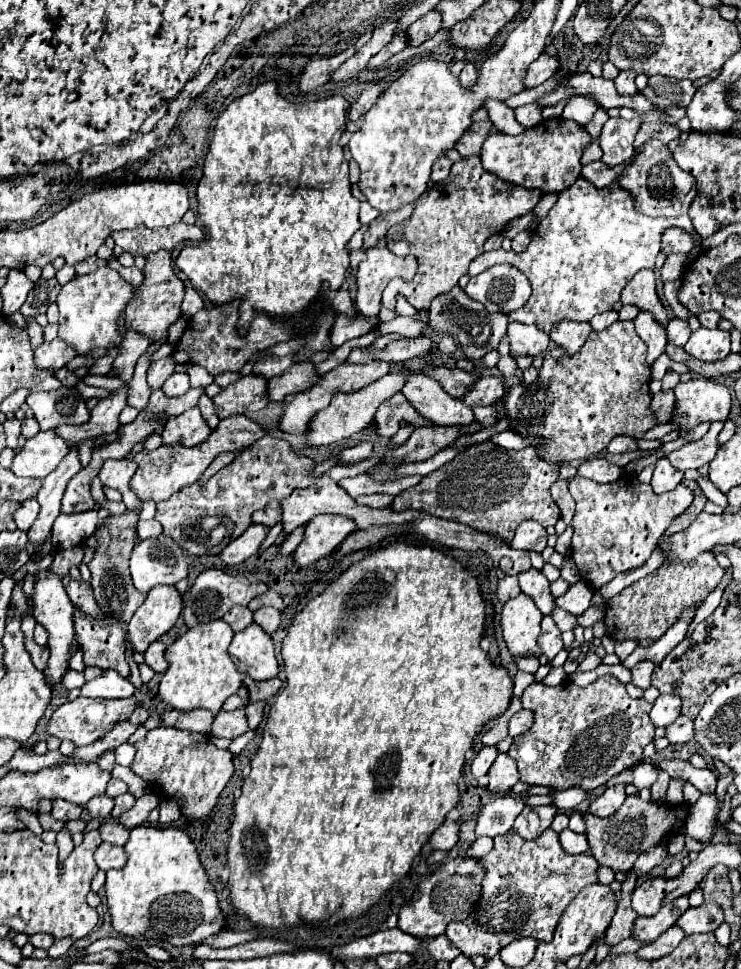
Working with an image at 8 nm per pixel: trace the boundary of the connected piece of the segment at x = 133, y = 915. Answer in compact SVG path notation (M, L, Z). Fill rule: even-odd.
M137 826L131 830L131 838L125 844L125 850L129 856L127 864L121 870L109 870L105 882L107 904L115 932L131 936L135 940L147 938L153 942L165 940L173 946L199 946L205 938L217 936L225 928L225 918L221 914L217 894L207 878L205 868L199 862L191 838L185 832L177 828Z

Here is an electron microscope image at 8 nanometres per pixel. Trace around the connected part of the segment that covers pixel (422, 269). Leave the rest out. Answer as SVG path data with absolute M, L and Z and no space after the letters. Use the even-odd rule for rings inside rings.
M479 156L455 162L447 180L433 184L417 200L411 218L391 226L387 232L387 248L393 254L413 254L419 262L419 270L413 280L391 280L383 291L383 306L394 310L397 294L403 294L413 308L429 310L433 298L449 294L459 278L467 274L469 262L483 254L485 240L493 234L501 234L511 220L531 212L542 196L539 190L514 186L487 172Z

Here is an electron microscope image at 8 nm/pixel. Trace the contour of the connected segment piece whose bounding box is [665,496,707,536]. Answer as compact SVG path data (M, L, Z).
M695 496L695 500L693 500L693 504L679 516L679 518L675 518L675 522L671 522L671 526L665 530L665 536L671 536L671 534L675 534L675 532L681 532L681 530L685 530L695 518L697 518L697 514L703 510L703 506L705 506L705 502L707 502L707 498L705 496Z

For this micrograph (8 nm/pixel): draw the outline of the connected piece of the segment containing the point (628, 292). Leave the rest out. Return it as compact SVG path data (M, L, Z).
M639 270L633 276L633 280L623 288L621 302L623 304L633 304L639 310L651 312L653 318L663 328L667 328L669 318L667 318L667 310L661 306L659 296L655 292L655 274L653 274L653 270Z

